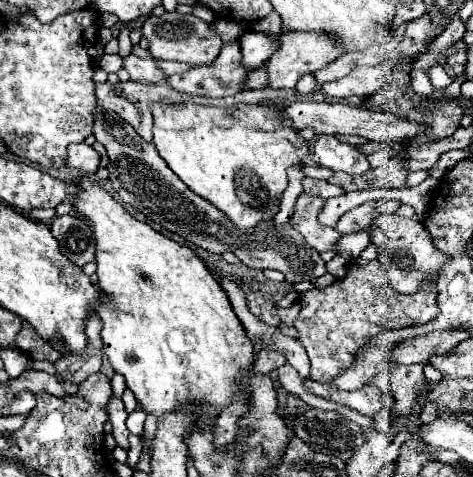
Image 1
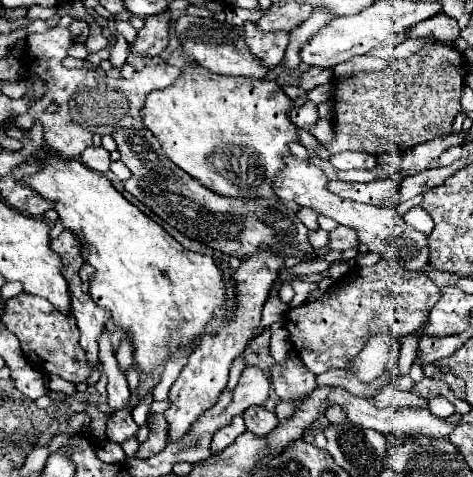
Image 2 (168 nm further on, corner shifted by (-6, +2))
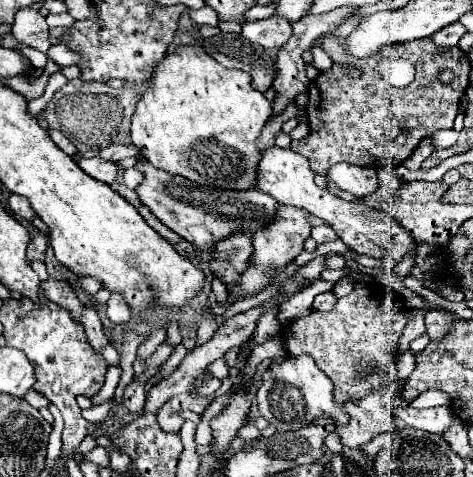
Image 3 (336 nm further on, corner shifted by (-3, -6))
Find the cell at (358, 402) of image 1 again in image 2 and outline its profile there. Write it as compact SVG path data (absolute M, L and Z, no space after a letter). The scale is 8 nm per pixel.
M388 384L384 386L374 398L372 398L374 406L376 408L404 408L404 406L410 406L410 408L426 408L428 400L422 398L422 396L416 396L412 392L402 392L398 386L394 384Z

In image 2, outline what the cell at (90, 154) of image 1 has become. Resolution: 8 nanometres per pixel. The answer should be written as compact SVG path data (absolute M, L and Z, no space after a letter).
M88 146L88 148L80 154L80 160L82 160L88 168L92 168L92 170L96 170L96 172L106 172L108 166L110 166L110 154L108 154L102 146L100 146L100 148Z

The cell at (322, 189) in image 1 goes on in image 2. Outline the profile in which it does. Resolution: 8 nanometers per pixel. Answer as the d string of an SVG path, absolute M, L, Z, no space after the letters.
M330 180L328 190L346 200L356 200L374 206L388 206L388 208L396 206L398 196L398 184L394 180L374 180L368 184Z

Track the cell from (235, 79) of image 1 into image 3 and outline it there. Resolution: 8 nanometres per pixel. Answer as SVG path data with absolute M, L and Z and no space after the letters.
M275 14L265 20L245 22L243 36L251 42L259 42L263 48L281 48L291 36L291 24L283 16Z

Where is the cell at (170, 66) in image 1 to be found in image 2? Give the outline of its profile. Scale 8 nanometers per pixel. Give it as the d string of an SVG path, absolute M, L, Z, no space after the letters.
M116 22L116 30L118 30L118 34L122 34L126 38L128 44L136 42L136 30L132 28L130 22Z

